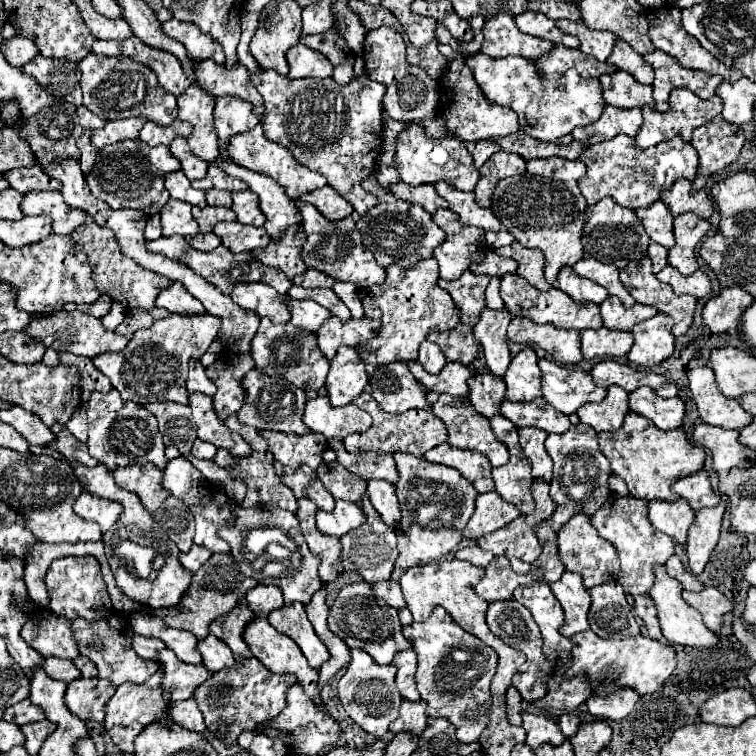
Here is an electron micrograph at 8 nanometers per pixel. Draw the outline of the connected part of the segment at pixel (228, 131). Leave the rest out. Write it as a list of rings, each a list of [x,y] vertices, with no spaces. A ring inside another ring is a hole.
[[[230,95],[216,97],[214,127],[218,131],[220,149],[224,149],[224,151],[220,151],[220,157],[226,159],[226,139],[230,139],[230,135],[248,131],[258,123],[260,123],[260,119],[254,113],[254,105],[252,103],[248,103],[244,99],[230,97]]]

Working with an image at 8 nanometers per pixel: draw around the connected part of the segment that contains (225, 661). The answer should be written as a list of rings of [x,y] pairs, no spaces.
[[[208,635],[204,641],[200,641],[198,649],[204,657],[206,669],[210,669],[210,671],[220,671],[224,667],[234,667],[234,663],[236,663],[230,647],[214,635]]]

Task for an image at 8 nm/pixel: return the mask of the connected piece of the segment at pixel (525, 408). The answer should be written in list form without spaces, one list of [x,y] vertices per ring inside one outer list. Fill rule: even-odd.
[[[536,397],[526,403],[514,403],[504,399],[500,403],[500,413],[518,427],[530,425],[548,433],[566,433],[570,427],[568,415],[554,411],[554,407],[550,407],[550,403],[544,397]]]

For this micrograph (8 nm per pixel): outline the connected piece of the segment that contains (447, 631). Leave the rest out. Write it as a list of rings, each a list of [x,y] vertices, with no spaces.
[[[436,607],[426,621],[414,621],[404,627],[404,637],[412,643],[412,649],[418,655],[416,685],[422,701],[428,703],[428,717],[448,719],[456,727],[460,743],[478,741],[480,733],[488,725],[488,715],[470,719],[466,717],[466,711],[478,711],[480,707],[488,709],[492,703],[488,687],[498,663],[494,649],[456,625],[444,607]]]

